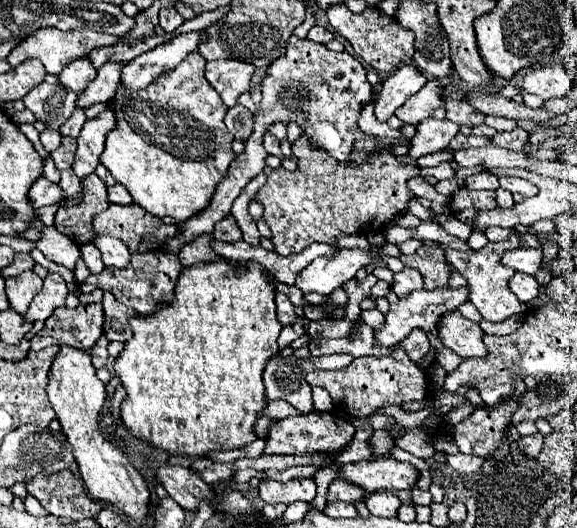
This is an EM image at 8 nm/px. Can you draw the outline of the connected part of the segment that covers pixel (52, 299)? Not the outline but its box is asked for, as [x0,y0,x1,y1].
[24,274,68,322]

